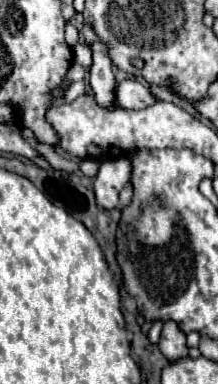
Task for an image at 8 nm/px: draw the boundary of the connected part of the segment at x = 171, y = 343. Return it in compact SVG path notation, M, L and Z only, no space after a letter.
M165 322L161 340L159 340L159 350L169 362L177 362L187 356L187 344L185 344L185 334L179 330L175 322Z

